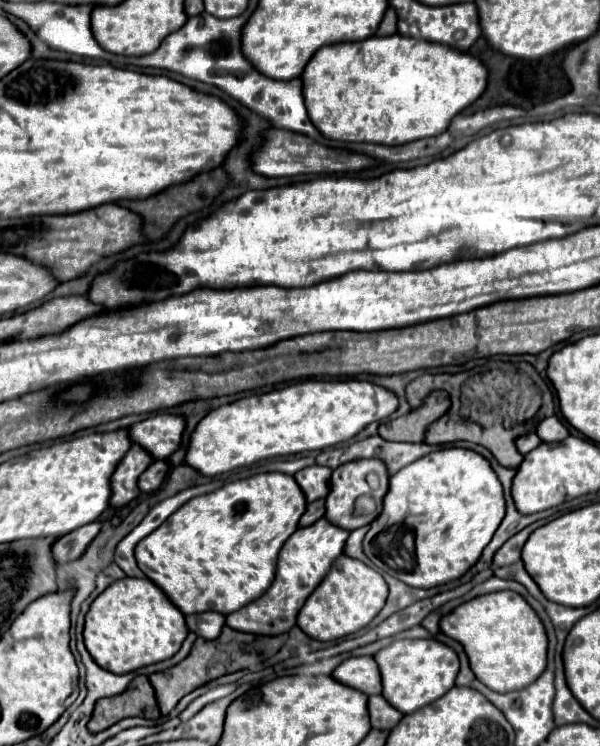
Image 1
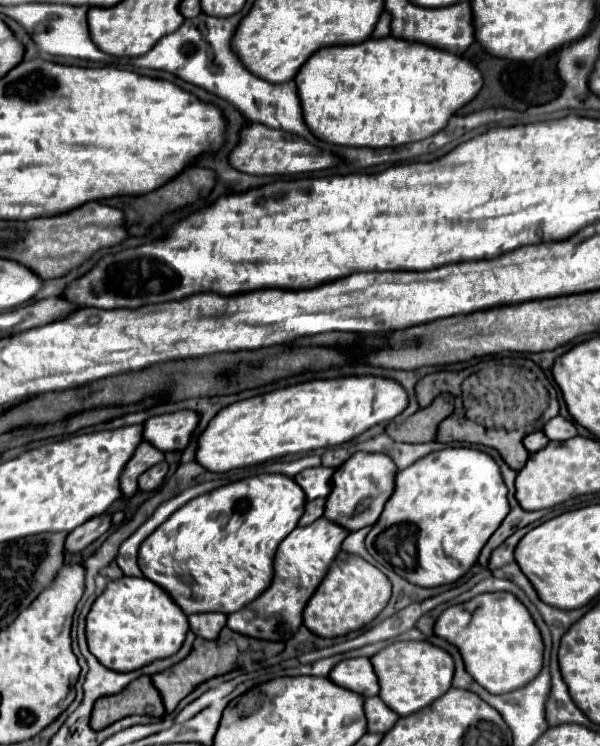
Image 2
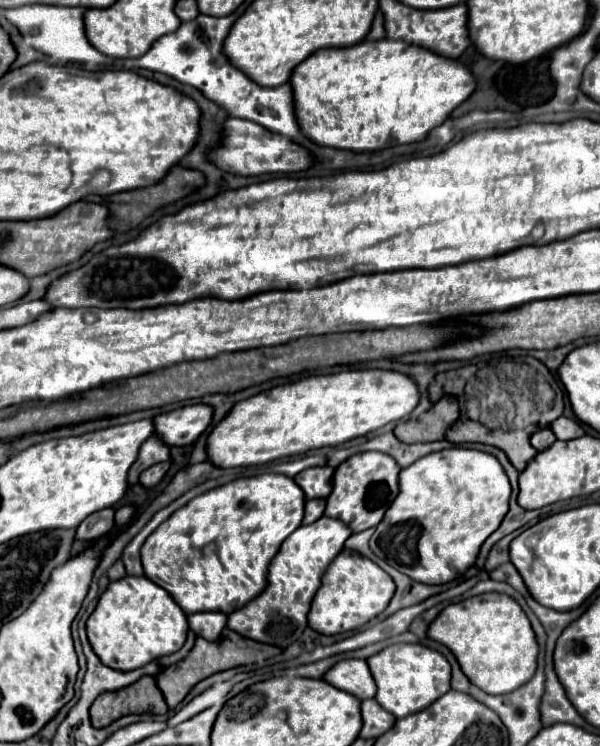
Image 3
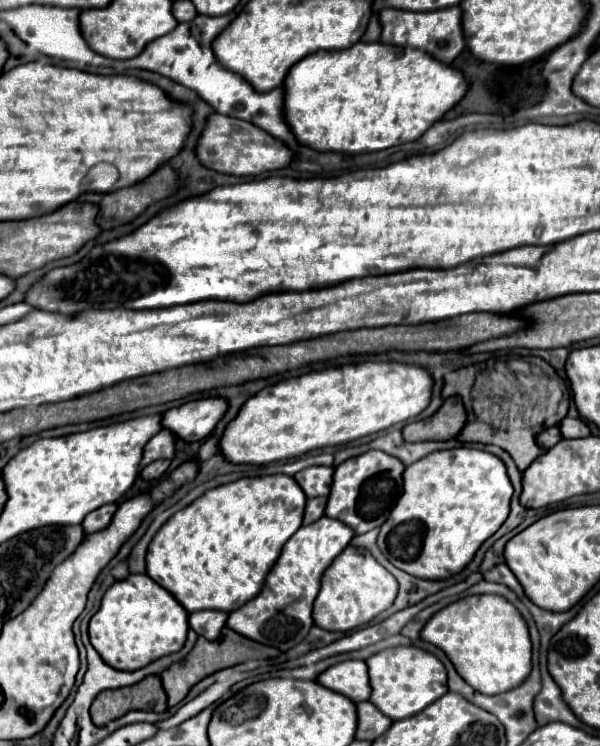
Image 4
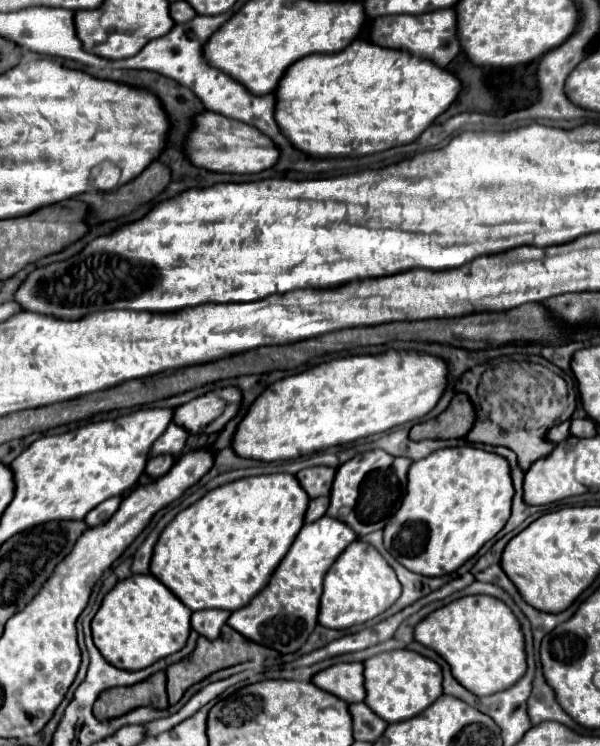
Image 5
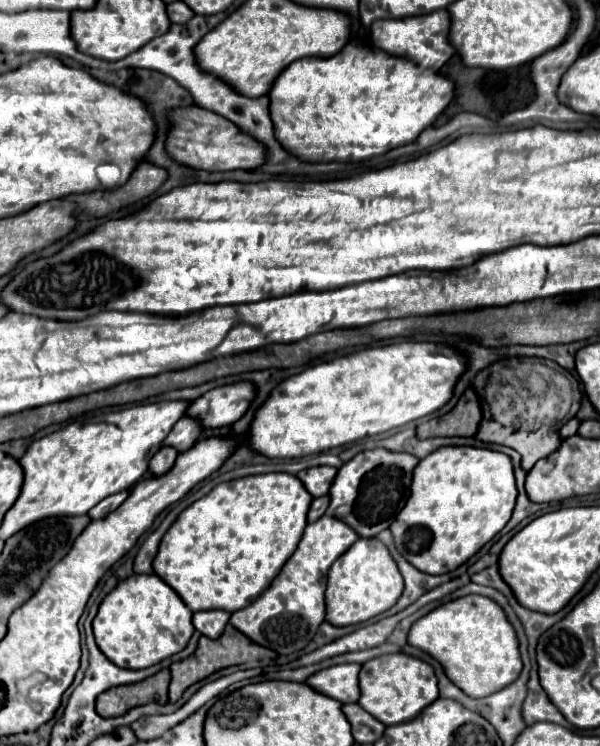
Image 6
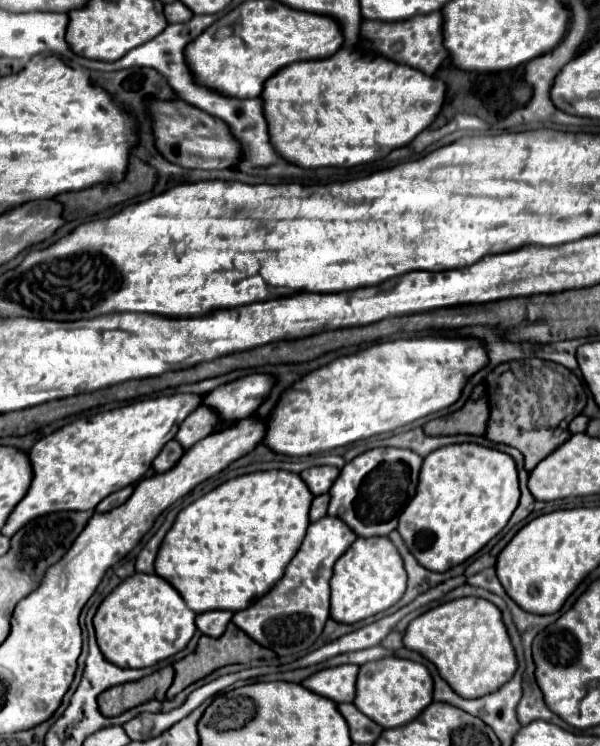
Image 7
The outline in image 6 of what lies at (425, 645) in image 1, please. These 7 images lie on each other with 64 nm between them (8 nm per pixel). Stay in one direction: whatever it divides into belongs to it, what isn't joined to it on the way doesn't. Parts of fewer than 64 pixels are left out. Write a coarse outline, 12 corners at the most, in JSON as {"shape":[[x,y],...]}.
{"shape":[[396,652],[362,664],[360,706],[382,724],[438,698],[424,660]]}

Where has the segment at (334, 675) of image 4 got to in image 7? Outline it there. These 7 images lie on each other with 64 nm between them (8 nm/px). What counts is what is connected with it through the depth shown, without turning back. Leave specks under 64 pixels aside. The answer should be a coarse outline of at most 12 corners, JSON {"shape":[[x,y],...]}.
{"shape":[[356,664],[320,670],[302,684],[334,702],[354,702]]}

